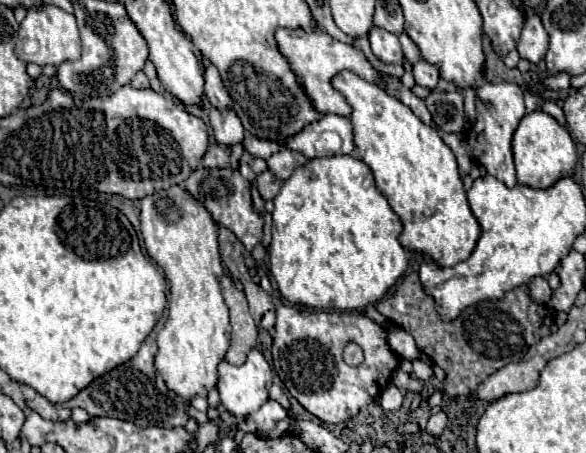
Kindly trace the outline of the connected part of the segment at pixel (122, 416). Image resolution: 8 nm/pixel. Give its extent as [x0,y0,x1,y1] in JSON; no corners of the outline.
[62,342,188,428]

